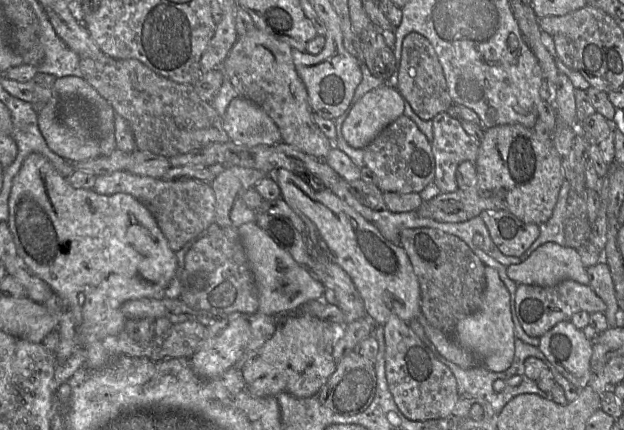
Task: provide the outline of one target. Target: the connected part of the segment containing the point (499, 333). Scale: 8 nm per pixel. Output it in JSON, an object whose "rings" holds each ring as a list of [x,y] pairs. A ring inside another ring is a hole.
{"rings":[[[486,266],[485,276],[486,289],[480,308],[458,322],[453,336],[447,336],[433,327],[423,314],[417,320],[427,338],[447,360],[463,369],[482,366],[489,371],[503,372],[512,364],[515,353],[516,337],[510,311],[510,293],[494,268]]]}

